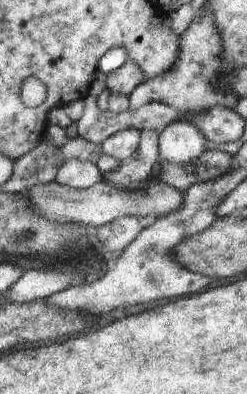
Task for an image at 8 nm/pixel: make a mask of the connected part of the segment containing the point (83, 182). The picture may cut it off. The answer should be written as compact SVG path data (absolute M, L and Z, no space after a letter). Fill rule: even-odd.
M80 159L68 160L60 166L56 181L75 189L87 189L105 180L97 163L82 162Z

